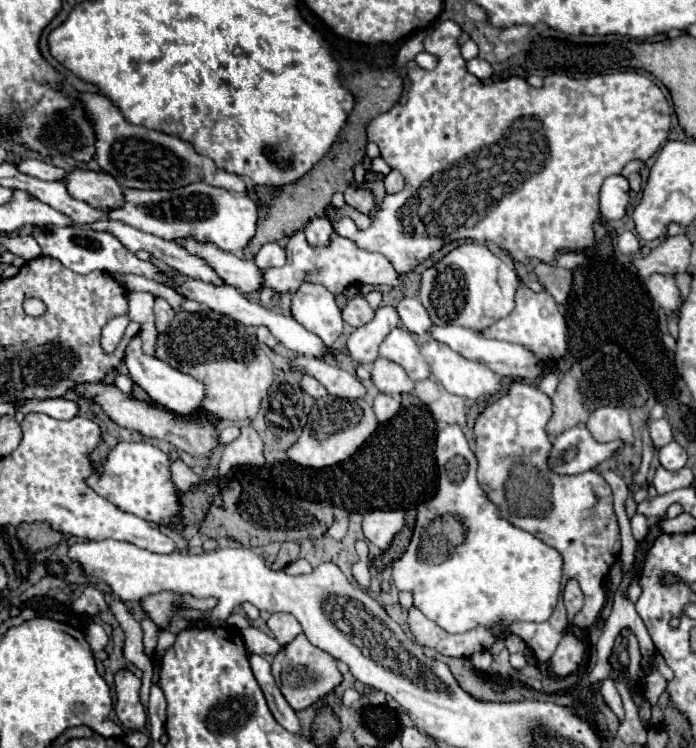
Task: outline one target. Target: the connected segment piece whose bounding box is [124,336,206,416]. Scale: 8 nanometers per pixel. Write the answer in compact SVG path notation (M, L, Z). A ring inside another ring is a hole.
M136 336L124 354L124 364L130 372L130 378L142 386L148 396L162 408L170 410L170 412L178 412L178 416L192 416L196 410L202 408L202 400L206 396L206 386L200 380L194 380L192 376L186 376L184 372L178 372L176 368L170 368L170 364L166 364L164 360L158 360L154 356L146 356L142 352L142 338Z

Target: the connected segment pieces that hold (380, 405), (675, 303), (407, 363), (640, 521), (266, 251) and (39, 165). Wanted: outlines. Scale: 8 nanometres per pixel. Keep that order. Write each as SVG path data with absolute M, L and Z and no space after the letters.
M378 394L374 398L374 414L378 422L388 422L400 410L400 400L390 394Z
M654 274L646 280L646 288L652 296L654 302L658 302L666 314L670 312L678 312L680 308L680 292L674 284L674 276L662 276L662 274Z
M394 328L386 336L380 346L380 356L400 364L414 382L426 380L430 376L430 366L426 364L426 360L422 360L420 348L406 328Z
M634 514L634 518L630 520L630 526L632 526L632 534L634 534L634 538L640 542L644 536L646 536L646 532L648 532L648 524L646 524L646 516L642 516L642 514Z
M276 242L264 244L264 246L258 250L254 262L256 262L256 266L262 268L262 270L272 268L272 266L282 266L282 264L286 264L286 250L280 248Z
M24 160L18 164L18 170L28 174L28 176L34 176L34 178L40 178L40 180L58 180L58 182L64 182L68 172L64 168L58 168L54 164L48 164L44 160Z

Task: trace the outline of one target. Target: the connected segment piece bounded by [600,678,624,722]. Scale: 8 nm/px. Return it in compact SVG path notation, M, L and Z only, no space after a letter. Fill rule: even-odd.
M610 678L602 682L600 692L602 692L602 700L604 700L604 704L606 704L606 706L620 718L620 722L622 722L622 720L624 720L622 698L620 698L620 694L618 694L618 690L616 690L616 686L614 686L614 682L612 682Z

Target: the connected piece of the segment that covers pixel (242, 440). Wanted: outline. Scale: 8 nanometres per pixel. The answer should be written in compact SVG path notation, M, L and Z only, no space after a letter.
M244 424L240 426L240 436L224 448L220 460L220 480L228 478L232 474L232 468L236 466L262 466L262 464L264 464L262 440L252 426Z

